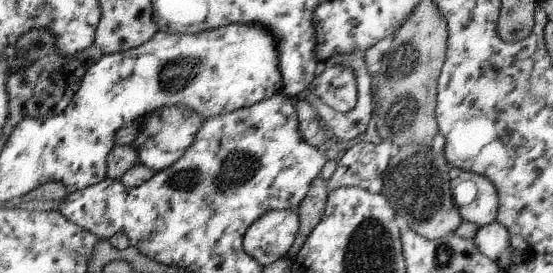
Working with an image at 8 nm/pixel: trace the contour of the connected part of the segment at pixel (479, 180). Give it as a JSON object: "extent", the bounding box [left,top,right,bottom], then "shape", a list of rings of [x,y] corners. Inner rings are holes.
{"extent":[451,167,500,227],"shape":[[[454,167],[451,174],[454,188],[458,184],[466,182],[466,180],[472,180],[476,184],[476,197],[474,200],[470,204],[458,207],[462,218],[477,224],[479,227],[496,221],[500,210],[500,198],[494,182],[484,175],[465,171],[458,167]]]}

